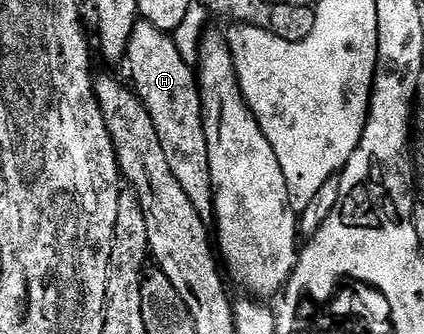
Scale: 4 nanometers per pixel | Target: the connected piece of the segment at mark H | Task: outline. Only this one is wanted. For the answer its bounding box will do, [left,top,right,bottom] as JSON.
[127,20,214,219]

